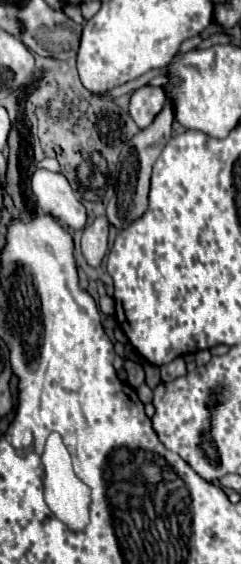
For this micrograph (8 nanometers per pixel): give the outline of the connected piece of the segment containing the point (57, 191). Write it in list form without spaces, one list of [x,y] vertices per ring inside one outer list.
[[[37,168],[31,176],[31,188],[35,188],[41,212],[51,214],[57,222],[67,224],[73,230],[81,230],[85,226],[85,206],[75,198],[63,174]]]

